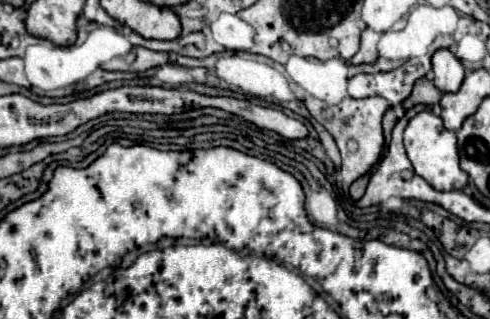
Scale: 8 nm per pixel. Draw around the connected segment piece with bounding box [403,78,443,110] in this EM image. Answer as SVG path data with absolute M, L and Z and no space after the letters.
M423 78L423 80L417 80L415 82L415 88L411 92L411 96L403 102L403 108L405 110L411 110L413 106L417 104L425 104L425 106L435 106L439 104L443 92L435 88L435 84L429 80L429 78Z

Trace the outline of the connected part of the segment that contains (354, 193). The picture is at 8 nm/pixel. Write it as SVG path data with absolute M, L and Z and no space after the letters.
M369 174L363 176L363 178L359 178L359 180L355 180L355 182L351 184L351 198L353 198L353 200L359 200L359 198L365 194L367 184L369 184Z

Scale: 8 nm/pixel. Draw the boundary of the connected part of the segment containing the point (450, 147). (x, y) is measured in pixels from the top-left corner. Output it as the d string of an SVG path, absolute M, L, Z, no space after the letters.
M429 110L419 112L413 116L405 128L405 150L413 164L415 174L419 174L425 182L429 182L435 190L463 190L469 182L469 176L459 166L459 154L457 154L457 138L455 132L445 130L443 120L435 116Z

